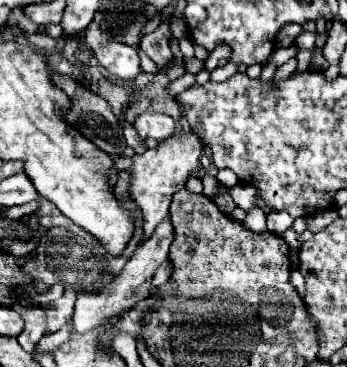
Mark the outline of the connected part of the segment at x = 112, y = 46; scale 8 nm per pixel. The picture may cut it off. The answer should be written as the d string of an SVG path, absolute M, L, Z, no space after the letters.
M95 22L87 28L85 46L89 46L95 52L95 58L99 60L99 64L105 66L113 76L129 80L141 72L137 50L133 50L127 44L109 40L107 34L99 32L99 26Z

